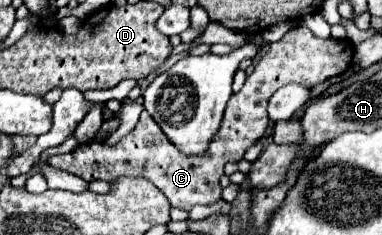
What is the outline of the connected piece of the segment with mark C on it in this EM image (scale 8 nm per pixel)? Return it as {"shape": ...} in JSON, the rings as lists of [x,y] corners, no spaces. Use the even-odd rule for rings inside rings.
{"shape":[[[303,26],[289,30],[279,42],[273,42],[269,46],[267,54],[255,64],[253,74],[247,76],[243,88],[229,98],[219,130],[209,142],[209,148],[199,156],[183,154],[173,142],[169,142],[169,138],[163,134],[151,114],[141,112],[135,130],[123,136],[117,144],[109,146],[105,144],[105,140],[89,140],[87,144],[79,144],[69,154],[51,156],[49,164],[59,170],[71,172],[87,182],[111,182],[117,176],[143,176],[167,196],[173,208],[187,212],[197,204],[215,204],[221,200],[219,178],[223,176],[223,166],[227,162],[239,162],[245,150],[263,136],[267,128],[267,102],[273,92],[289,82],[303,82],[315,86],[319,82],[325,82],[327,78],[339,76],[349,68],[353,52],[355,48],[349,40],[321,40],[315,38],[311,30]]]}

